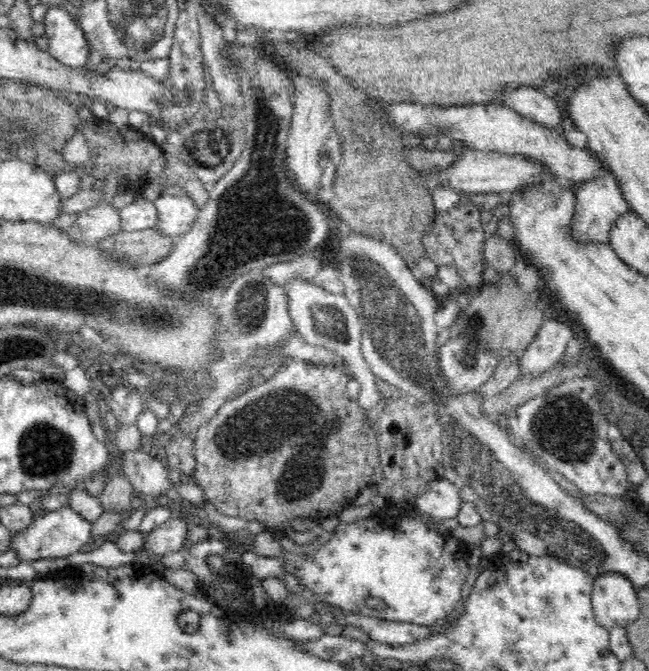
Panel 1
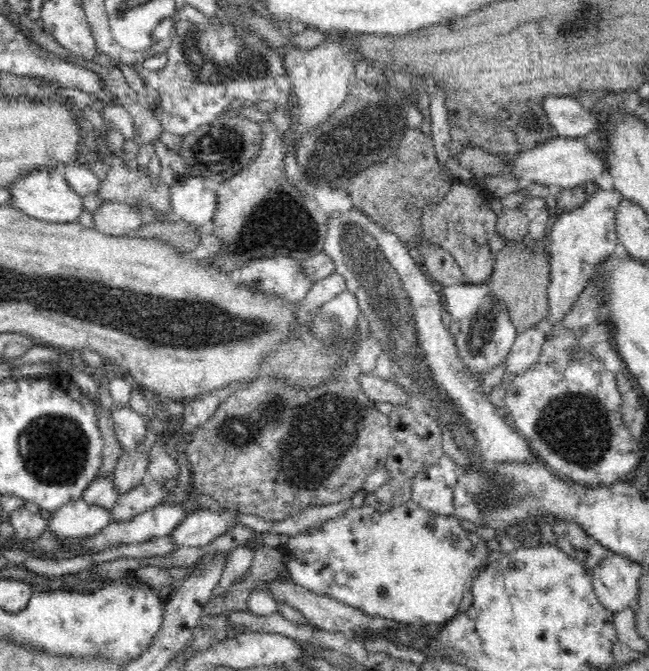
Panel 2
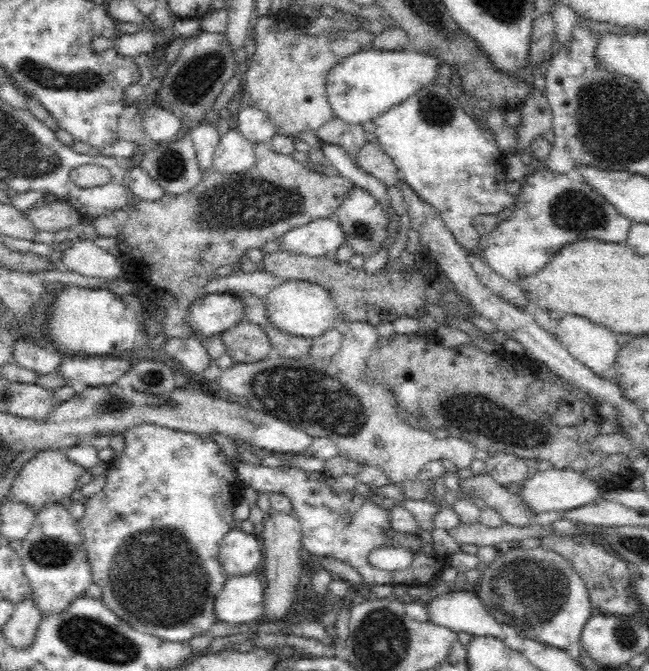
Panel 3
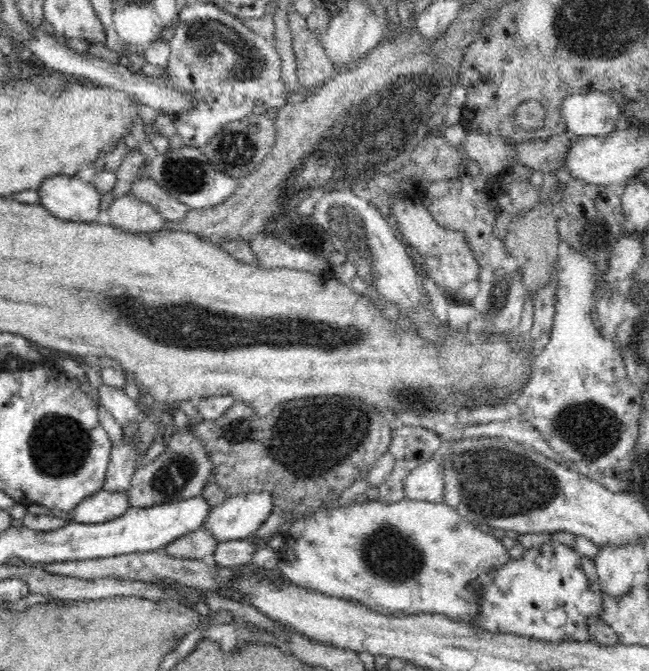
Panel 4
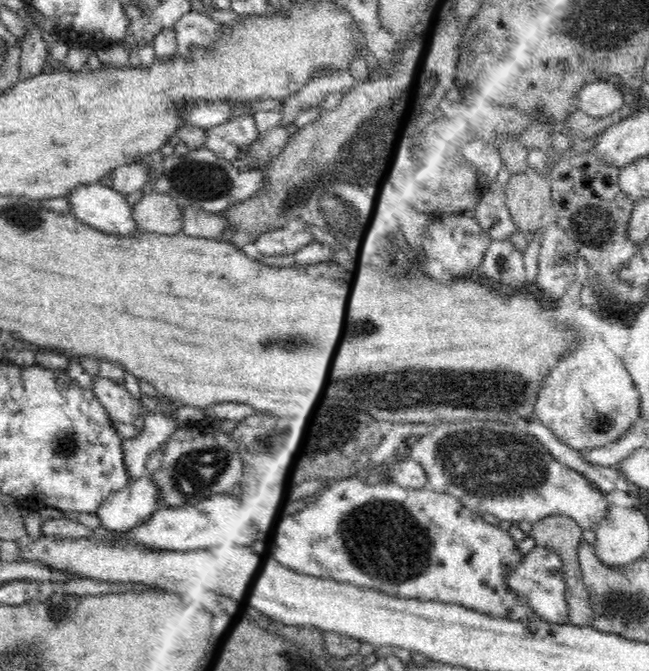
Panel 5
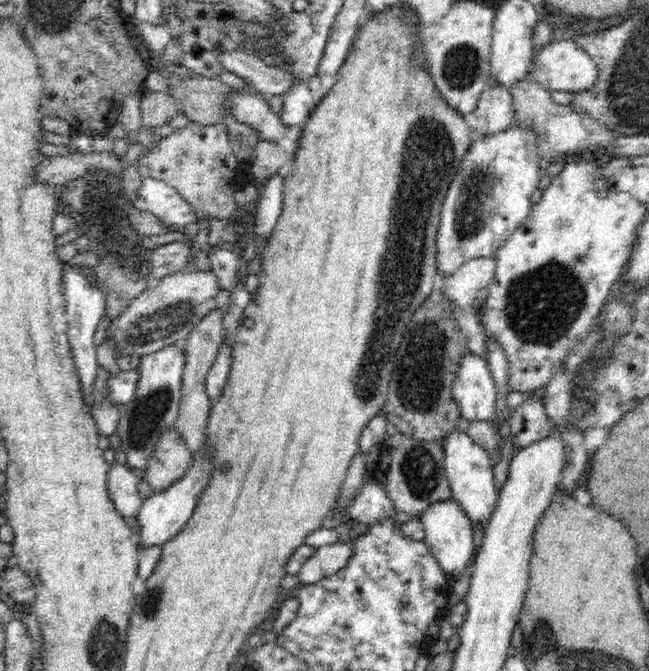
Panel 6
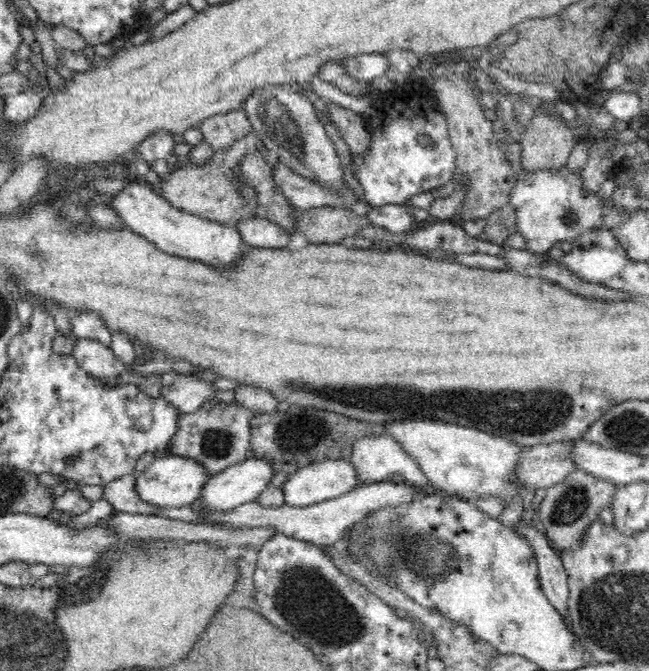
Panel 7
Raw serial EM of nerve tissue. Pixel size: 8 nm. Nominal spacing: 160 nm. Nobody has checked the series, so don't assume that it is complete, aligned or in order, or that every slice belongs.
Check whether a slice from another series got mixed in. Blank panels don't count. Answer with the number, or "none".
3

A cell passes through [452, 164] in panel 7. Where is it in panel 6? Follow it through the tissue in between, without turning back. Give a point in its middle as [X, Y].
[160, 197]

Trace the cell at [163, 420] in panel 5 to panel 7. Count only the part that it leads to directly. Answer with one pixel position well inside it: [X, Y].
[186, 394]

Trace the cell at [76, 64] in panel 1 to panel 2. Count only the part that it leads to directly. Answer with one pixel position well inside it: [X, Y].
[63, 14]

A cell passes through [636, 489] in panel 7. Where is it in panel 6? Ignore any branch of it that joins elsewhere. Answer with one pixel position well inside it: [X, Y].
[561, 65]

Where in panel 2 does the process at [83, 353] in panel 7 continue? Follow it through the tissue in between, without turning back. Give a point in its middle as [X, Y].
[131, 428]

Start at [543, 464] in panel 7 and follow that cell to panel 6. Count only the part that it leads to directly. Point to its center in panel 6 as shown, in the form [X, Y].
[495, 110]

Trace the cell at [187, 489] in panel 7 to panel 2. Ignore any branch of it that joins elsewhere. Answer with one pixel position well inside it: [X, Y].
[77, 521]

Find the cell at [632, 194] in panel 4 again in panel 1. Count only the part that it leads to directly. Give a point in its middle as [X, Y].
[631, 238]

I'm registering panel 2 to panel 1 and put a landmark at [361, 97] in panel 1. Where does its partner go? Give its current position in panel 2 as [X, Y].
[361, 97]

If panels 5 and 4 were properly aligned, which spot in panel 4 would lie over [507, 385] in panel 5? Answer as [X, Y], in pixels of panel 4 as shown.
[515, 394]

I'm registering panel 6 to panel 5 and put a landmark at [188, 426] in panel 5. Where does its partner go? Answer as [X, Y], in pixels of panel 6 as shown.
[382, 491]

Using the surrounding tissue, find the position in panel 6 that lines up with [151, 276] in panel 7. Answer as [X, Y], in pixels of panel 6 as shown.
[237, 497]

